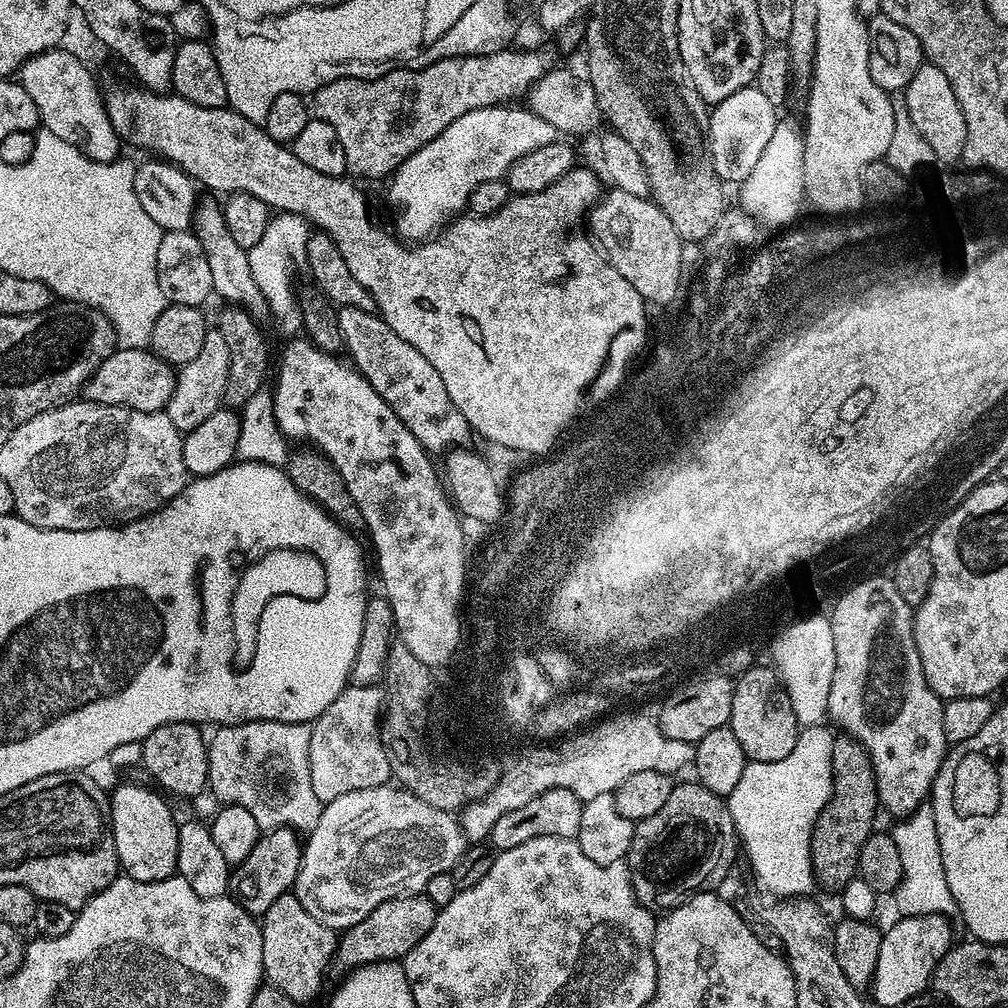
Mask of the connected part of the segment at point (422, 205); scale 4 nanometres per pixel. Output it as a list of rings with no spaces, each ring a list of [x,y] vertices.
[[[497,106],[495,108],[479,108],[470,110],[470,114],[462,114],[462,118],[450,122],[438,138],[426,142],[406,162],[392,173],[388,184],[388,200],[396,211],[396,228],[394,232],[401,241],[423,242],[439,233],[449,222],[456,219],[468,207],[468,195],[482,182],[491,180],[504,180],[507,177],[510,166],[520,156],[530,154],[530,150],[538,150],[538,146],[546,146],[558,139],[558,133],[554,126],[545,118],[535,116],[527,107],[521,106]]]

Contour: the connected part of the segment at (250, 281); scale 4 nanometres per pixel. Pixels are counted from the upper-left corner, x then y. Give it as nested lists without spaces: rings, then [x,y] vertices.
[[[216,198],[208,199],[212,200],[199,201],[196,215],[192,218],[192,228],[198,242],[202,242],[202,250],[206,250],[206,262],[210,262],[210,274],[214,278],[213,293],[229,300],[232,306],[243,310],[252,320],[260,322],[263,316],[265,318],[269,315],[268,304],[250,272],[248,253],[242,246],[238,246],[238,242],[234,242],[234,238],[230,238],[221,201]]]

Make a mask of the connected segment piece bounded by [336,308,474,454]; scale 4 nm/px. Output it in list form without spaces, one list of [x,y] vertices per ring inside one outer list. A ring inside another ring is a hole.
[[[340,308],[336,313],[336,321],[343,351],[345,353],[348,351],[347,359],[351,361],[356,371],[363,374],[366,382],[370,382],[370,386],[378,390],[378,394],[387,402],[390,410],[398,414],[406,430],[410,430],[410,434],[418,438],[425,452],[444,454],[457,446],[467,445],[468,439],[473,439],[474,433],[471,426],[466,422],[466,418],[462,418],[458,406],[450,402],[450,394],[446,394],[446,386],[442,386],[442,378],[438,378],[438,370],[434,370],[434,366],[430,366],[430,362],[426,362],[426,358],[422,358],[422,354],[418,354],[418,350],[414,350],[410,342],[398,338],[398,334],[394,334],[394,330],[386,326],[386,322],[379,314],[357,308]]]

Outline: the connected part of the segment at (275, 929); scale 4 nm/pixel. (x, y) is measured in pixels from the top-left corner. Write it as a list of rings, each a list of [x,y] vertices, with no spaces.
[[[294,894],[280,896],[278,902],[266,910],[260,920],[260,929],[264,980],[282,990],[282,994],[286,994],[286,998],[293,1000],[296,1005],[310,1003],[324,984],[328,963],[333,963],[338,943],[337,933],[311,916]]]

